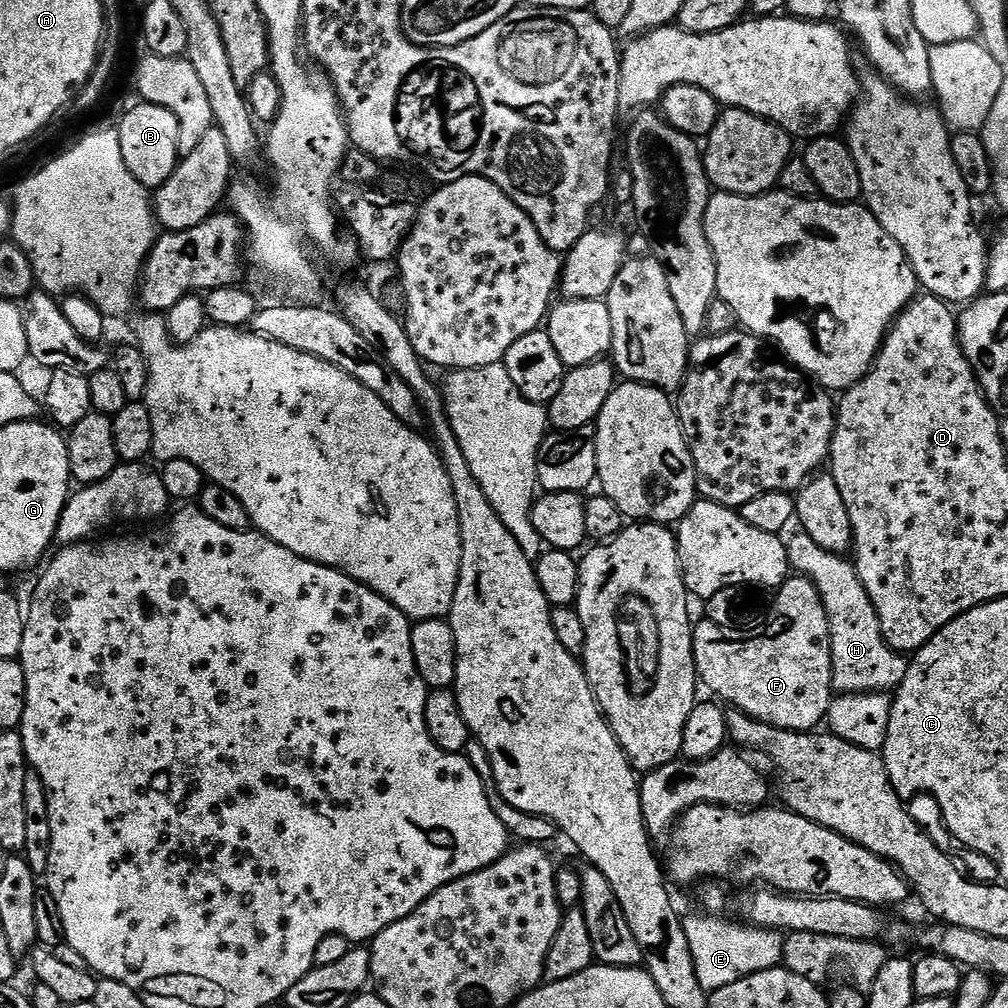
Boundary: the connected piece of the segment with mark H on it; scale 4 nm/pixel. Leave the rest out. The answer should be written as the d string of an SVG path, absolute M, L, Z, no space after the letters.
M797 534L787 541L788 563L793 573L814 582L826 606L832 639L832 687L837 693L862 695L864 693L891 693L906 678L909 661L896 652L882 634L874 602L858 578L855 563L841 553L822 550L814 538Z

